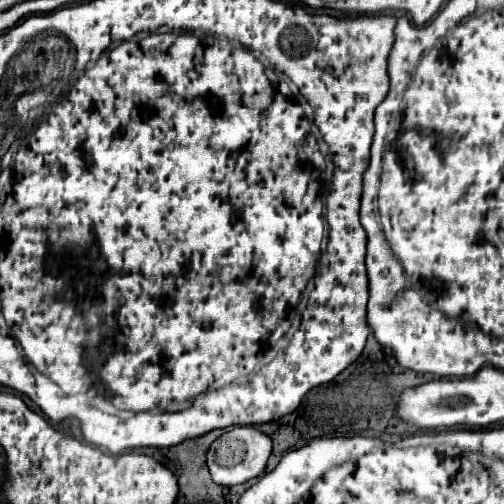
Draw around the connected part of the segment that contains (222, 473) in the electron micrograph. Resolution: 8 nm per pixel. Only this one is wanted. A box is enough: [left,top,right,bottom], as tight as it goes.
[207,426,271,486]

